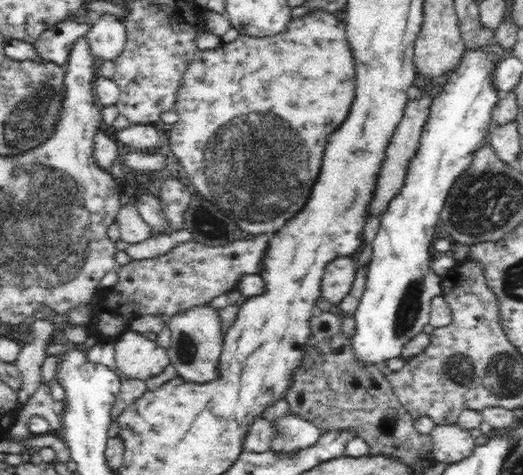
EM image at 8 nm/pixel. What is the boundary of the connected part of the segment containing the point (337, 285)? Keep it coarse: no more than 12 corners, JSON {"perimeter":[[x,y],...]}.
{"perimeter":[[353,257],[329,261],[323,298],[338,306],[349,296],[357,270]]}

